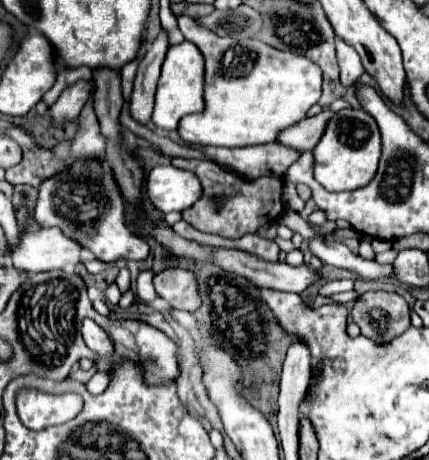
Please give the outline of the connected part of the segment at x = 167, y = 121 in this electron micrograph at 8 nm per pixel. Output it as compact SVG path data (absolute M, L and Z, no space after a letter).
M189 41L169 45L169 51L161 67L161 77L155 93L155 111L151 121L161 129L173 131L177 129L177 123L183 115L199 111L203 111L203 57L199 49Z

